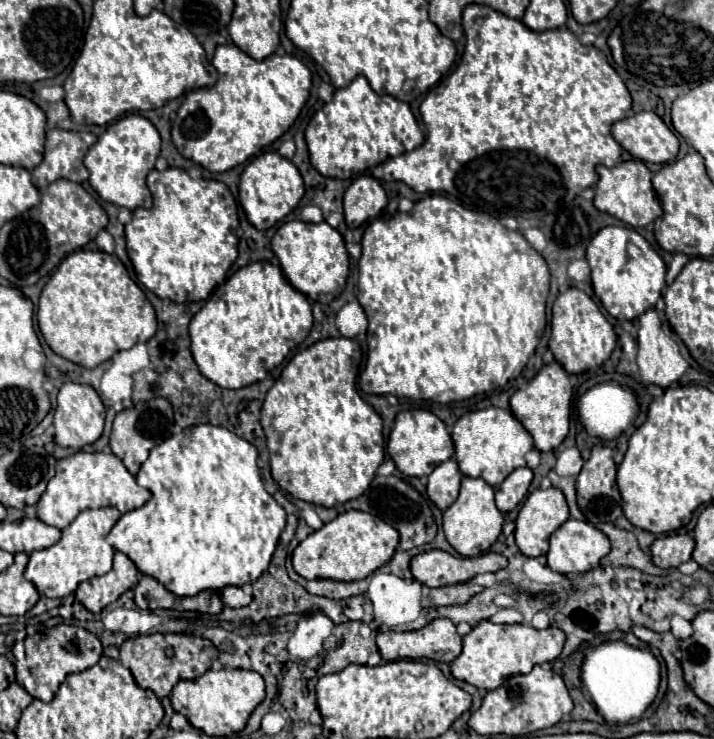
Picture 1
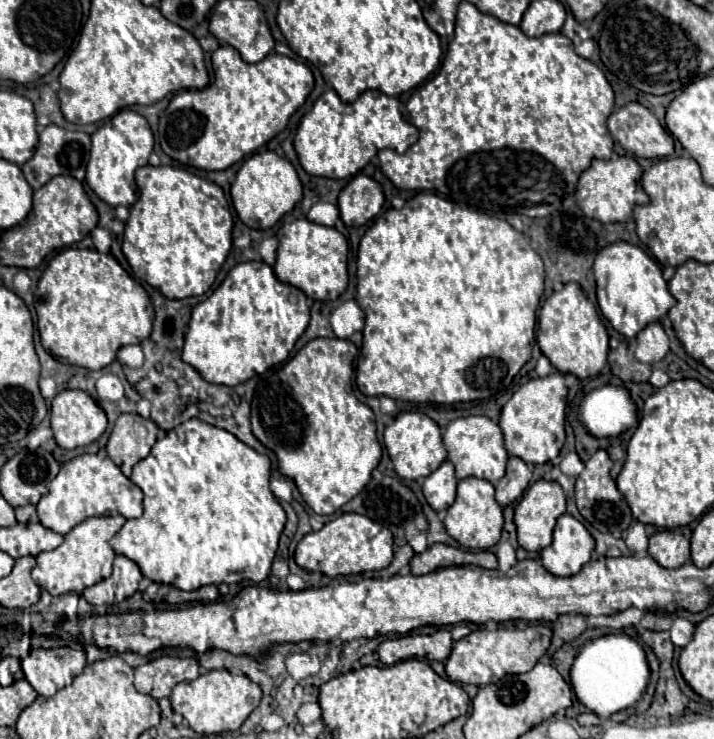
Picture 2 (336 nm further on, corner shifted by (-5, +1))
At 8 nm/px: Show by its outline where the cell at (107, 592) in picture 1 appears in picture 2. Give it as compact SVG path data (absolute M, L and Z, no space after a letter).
M117 555L111 577L87 587L81 595L91 605L117 605L137 591L141 579L143 573L139 571L139 567L125 555Z

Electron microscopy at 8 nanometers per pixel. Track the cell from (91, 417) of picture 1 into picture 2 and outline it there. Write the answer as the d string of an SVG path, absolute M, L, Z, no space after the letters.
M65 389L51 403L51 429L61 449L97 441L107 427L105 411L81 389Z

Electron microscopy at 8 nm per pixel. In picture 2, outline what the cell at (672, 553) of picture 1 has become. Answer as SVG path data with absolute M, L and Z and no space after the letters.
M657 531L649 537L649 555L661 567L681 567L689 561L689 541L677 531Z

